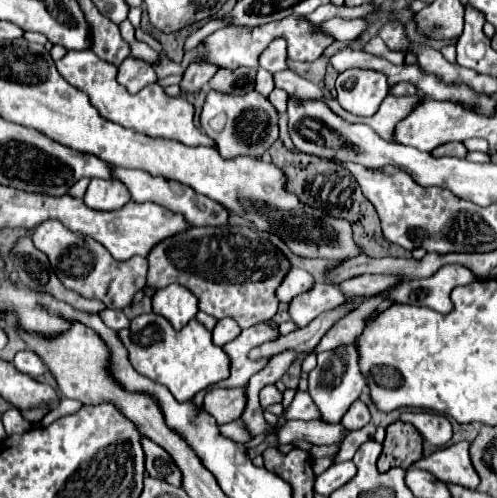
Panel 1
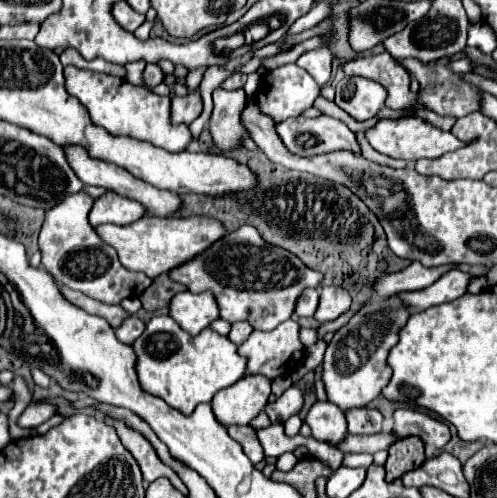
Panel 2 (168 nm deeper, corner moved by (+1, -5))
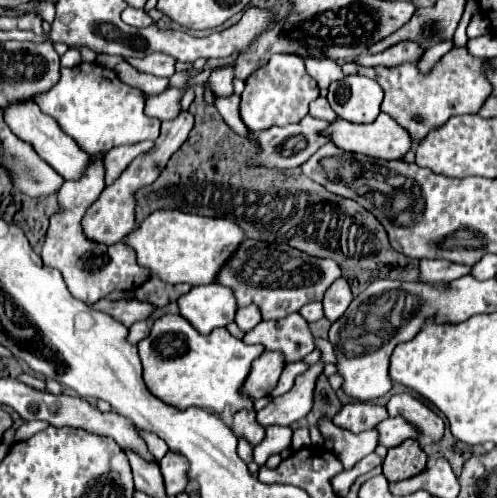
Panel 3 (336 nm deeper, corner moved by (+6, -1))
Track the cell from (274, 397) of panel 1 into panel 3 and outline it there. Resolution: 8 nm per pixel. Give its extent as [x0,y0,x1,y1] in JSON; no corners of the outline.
[256,362,324,428]

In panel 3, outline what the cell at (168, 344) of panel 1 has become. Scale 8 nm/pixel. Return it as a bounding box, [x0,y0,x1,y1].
[138,314,264,414]

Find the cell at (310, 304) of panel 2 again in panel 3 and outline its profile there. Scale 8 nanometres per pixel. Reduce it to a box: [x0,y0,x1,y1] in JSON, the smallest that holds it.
[300,302,324,322]

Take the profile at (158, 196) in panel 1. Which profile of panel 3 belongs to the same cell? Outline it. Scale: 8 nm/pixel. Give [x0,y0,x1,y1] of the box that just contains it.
[2,100,90,180]

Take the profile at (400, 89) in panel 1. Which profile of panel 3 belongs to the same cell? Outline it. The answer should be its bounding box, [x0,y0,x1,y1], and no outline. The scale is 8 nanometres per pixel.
[418,38,454,74]

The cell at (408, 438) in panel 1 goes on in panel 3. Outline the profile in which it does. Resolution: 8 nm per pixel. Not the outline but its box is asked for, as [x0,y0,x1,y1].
[384,440,426,482]

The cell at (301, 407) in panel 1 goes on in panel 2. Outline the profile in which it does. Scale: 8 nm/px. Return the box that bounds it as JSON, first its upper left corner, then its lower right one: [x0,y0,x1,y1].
[305,402,347,444]

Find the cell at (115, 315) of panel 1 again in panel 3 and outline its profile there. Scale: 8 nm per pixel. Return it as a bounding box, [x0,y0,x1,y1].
[128,322,150,344]

